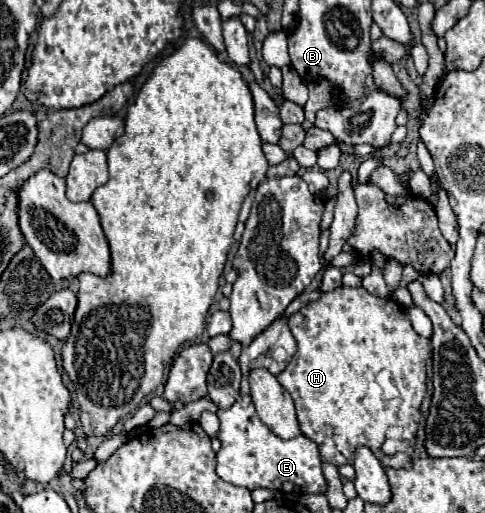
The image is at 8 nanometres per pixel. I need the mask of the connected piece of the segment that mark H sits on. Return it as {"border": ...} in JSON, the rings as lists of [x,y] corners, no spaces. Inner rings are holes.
{"border":[[[342,285],[342,287],[338,287],[338,289],[330,291],[330,293],[324,293],[318,301],[312,301],[312,303],[308,303],[306,307],[302,307],[298,313],[294,313],[294,315],[290,317],[290,323],[288,323],[288,325],[290,325],[290,329],[292,329],[294,337],[296,337],[298,351],[296,351],[296,355],[292,357],[292,363],[286,367],[286,371],[278,375],[278,381],[280,381],[280,385],[282,385],[284,389],[288,389],[288,393],[294,397],[294,405],[296,405],[300,429],[302,429],[302,433],[304,433],[308,439],[312,439],[312,441],[318,445],[322,461],[328,461],[328,463],[332,463],[332,465],[336,465],[336,467],[346,465],[346,463],[354,463],[356,449],[364,445],[364,447],[370,447],[370,449],[372,449],[372,453],[380,459],[380,463],[382,463],[384,467],[404,467],[404,469],[408,469],[408,467],[412,465],[410,455],[414,453],[414,441],[416,441],[416,431],[418,431],[418,421],[420,421],[420,405],[422,405],[422,399],[424,399],[424,395],[426,395],[426,362],[428,357],[432,355],[432,345],[430,345],[430,339],[420,337],[420,335],[412,329],[412,323],[410,323],[410,319],[408,319],[408,315],[406,315],[406,309],[404,309],[400,303],[396,303],[392,297],[384,297],[384,299],[382,299],[382,297],[370,295],[364,287],[344,287],[344,285]],[[392,425],[402,425],[402,427],[404,427],[404,439],[410,441],[408,457],[406,457],[406,453],[394,455],[394,457],[382,455],[380,445],[384,443],[384,435],[386,435],[388,427],[392,427]]]}

